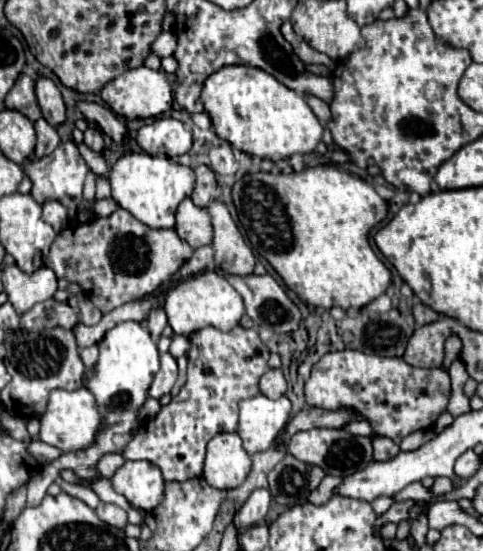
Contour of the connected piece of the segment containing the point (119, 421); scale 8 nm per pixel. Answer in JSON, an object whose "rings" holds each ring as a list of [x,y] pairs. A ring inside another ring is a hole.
{"rings":[[[124,322],[114,326],[106,332],[102,342],[98,344],[99,356],[94,364],[92,380],[88,382],[88,390],[94,394],[98,412],[102,416],[102,428],[98,428],[98,434],[94,436],[94,442],[76,452],[62,452],[56,460],[52,460],[46,468],[40,468],[27,483],[26,506],[38,506],[44,496],[46,488],[60,476],[62,470],[72,470],[80,480],[94,480],[98,478],[96,464],[104,454],[122,452],[124,446],[130,442],[130,436],[140,426],[140,408],[148,398],[148,388],[152,384],[154,374],[160,368],[158,362],[158,348],[150,338],[148,328],[144,328],[138,322]],[[114,436],[122,436],[122,440],[114,440]]]}

